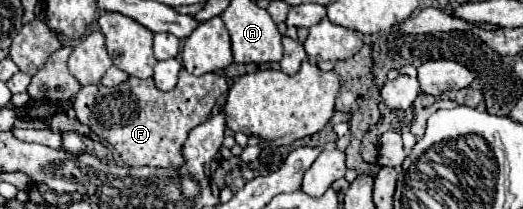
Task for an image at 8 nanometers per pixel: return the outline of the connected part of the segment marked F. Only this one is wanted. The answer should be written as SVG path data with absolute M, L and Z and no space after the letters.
M185 69L179 71L179 83L173 91L159 91L153 79L129 77L117 87L87 85L81 87L73 101L77 119L87 125L99 139L111 143L125 165L129 167L173 167L183 163L181 147L189 131L205 123L211 115L215 101L227 93L225 77L217 73L191 75Z

